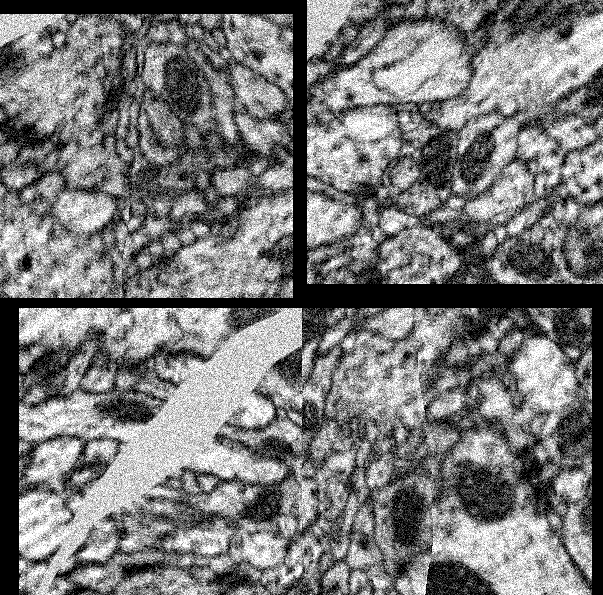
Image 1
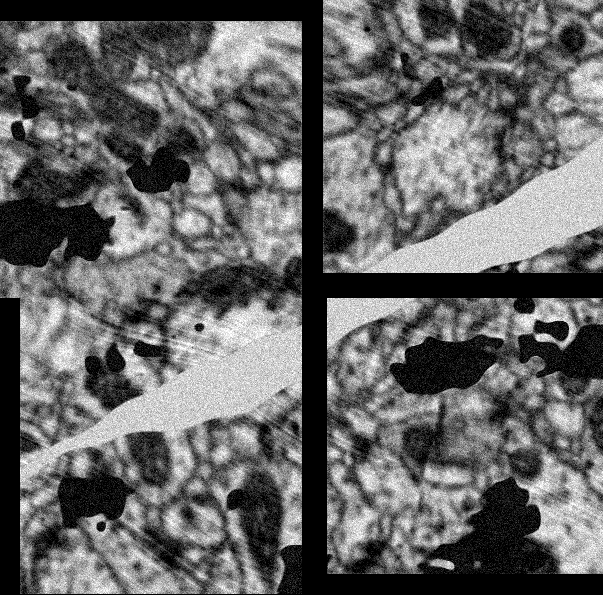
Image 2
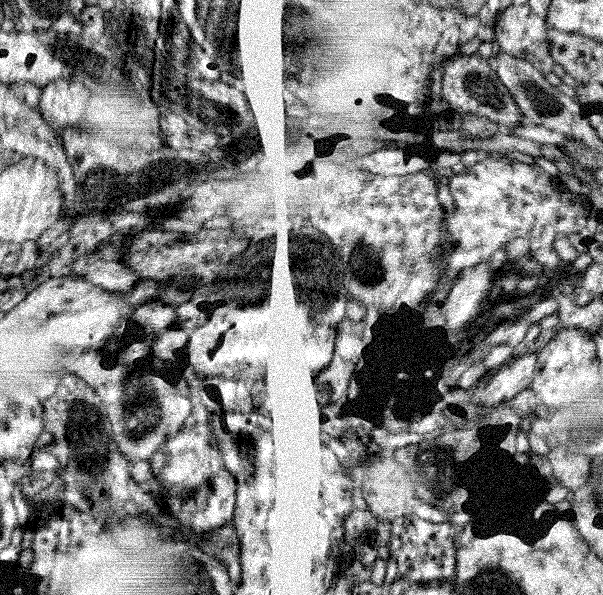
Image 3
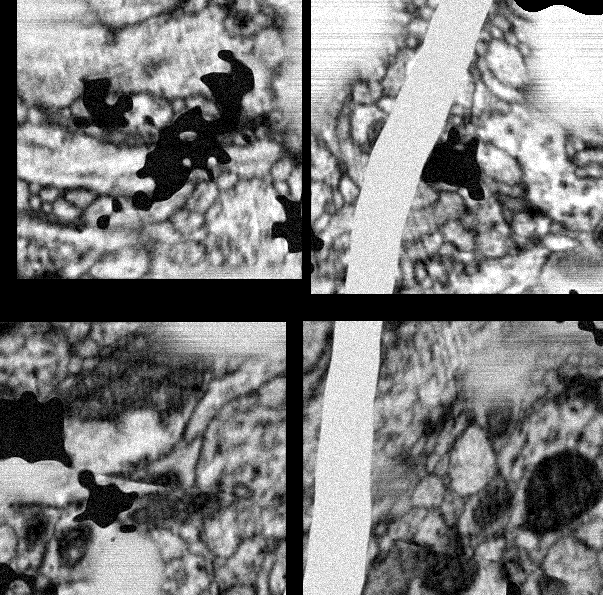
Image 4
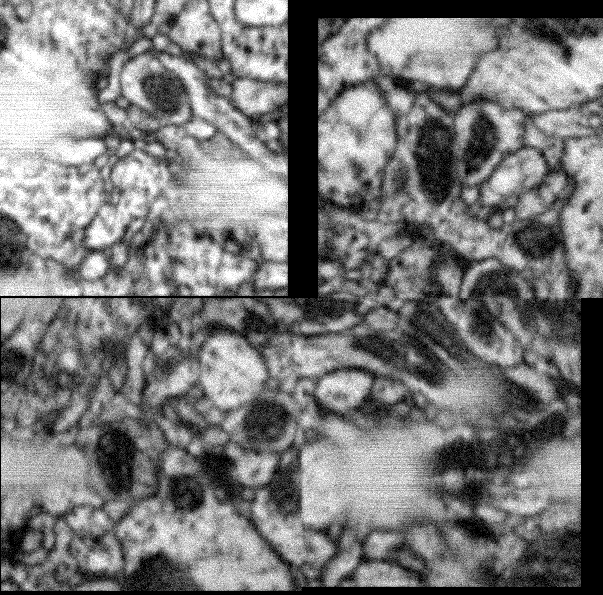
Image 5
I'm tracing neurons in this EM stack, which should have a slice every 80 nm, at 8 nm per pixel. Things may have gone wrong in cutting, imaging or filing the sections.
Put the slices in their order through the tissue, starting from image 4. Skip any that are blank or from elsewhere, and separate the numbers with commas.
4, 1, 5, 3, 2

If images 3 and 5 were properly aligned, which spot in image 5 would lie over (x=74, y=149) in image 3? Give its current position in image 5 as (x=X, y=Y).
(x=368, y=419)

